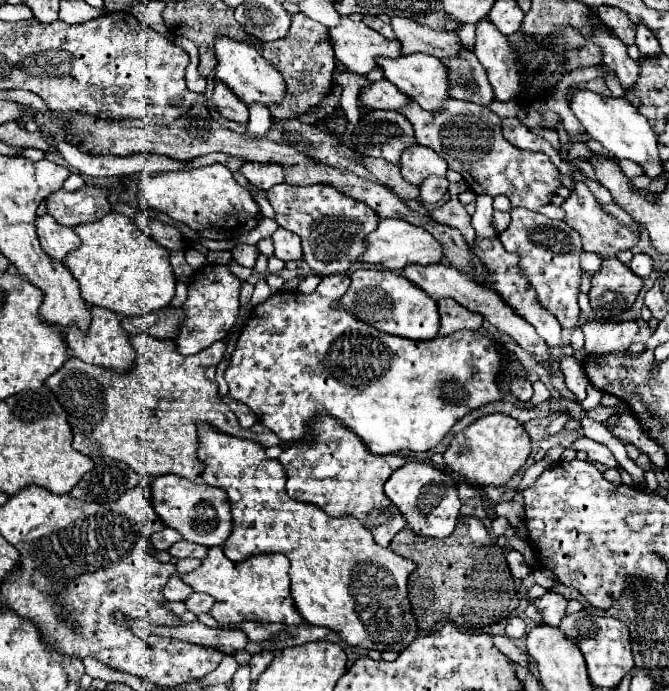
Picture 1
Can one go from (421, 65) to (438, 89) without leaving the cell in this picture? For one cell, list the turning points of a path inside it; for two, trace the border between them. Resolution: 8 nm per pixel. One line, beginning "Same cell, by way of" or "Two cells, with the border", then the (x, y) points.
Same cell, by way of (428, 78)

